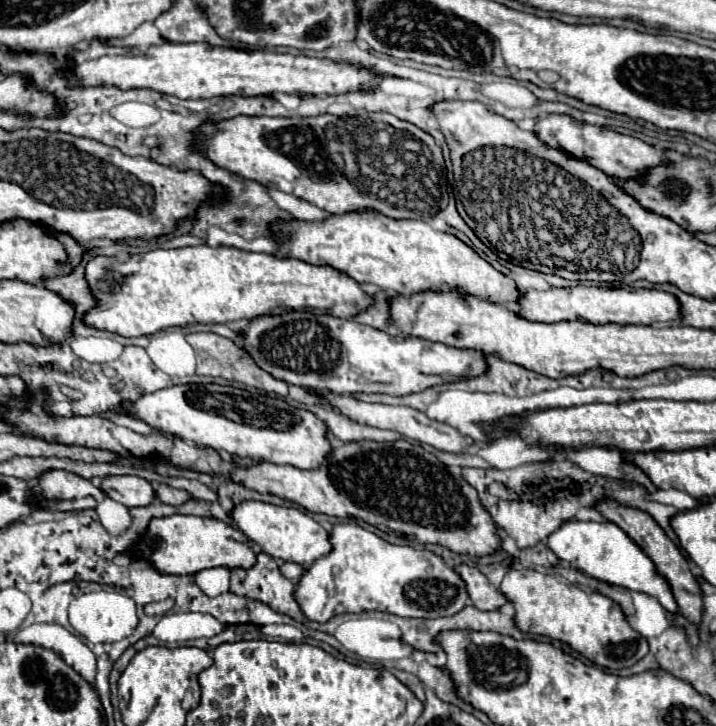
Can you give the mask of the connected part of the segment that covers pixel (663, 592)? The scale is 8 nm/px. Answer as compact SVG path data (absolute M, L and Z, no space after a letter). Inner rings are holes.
M570 519L562 523L550 537L548 537L548 547L564 561L568 561L574 569L580 569L588 573L590 577L602 579L606 583L622 585L630 591L642 591L660 601L660 605L674 613L678 609L674 593L668 585L668 581L656 571L656 565L652 559L612 521L576 521Z

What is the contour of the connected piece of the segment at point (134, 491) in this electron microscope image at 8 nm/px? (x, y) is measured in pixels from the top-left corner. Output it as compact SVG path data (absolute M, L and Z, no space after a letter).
M106 475L100 481L100 489L106 497L126 507L142 507L154 501L154 487L136 475Z

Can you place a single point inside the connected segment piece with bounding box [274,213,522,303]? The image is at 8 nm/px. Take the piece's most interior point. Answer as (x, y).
(410, 255)

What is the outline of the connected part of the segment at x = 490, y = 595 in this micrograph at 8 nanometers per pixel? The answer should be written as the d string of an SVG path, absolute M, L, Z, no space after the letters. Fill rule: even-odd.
M456 565L454 571L466 583L466 591L468 591L468 597L472 599L474 607L478 607L482 611L494 611L506 603L506 597L502 597L502 593L494 585L490 585L486 575L482 575L476 567Z

